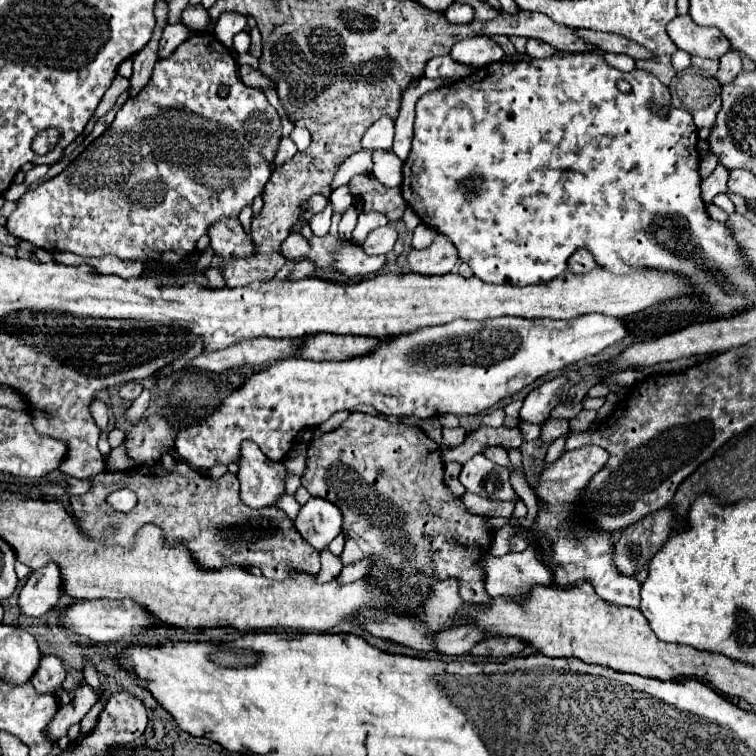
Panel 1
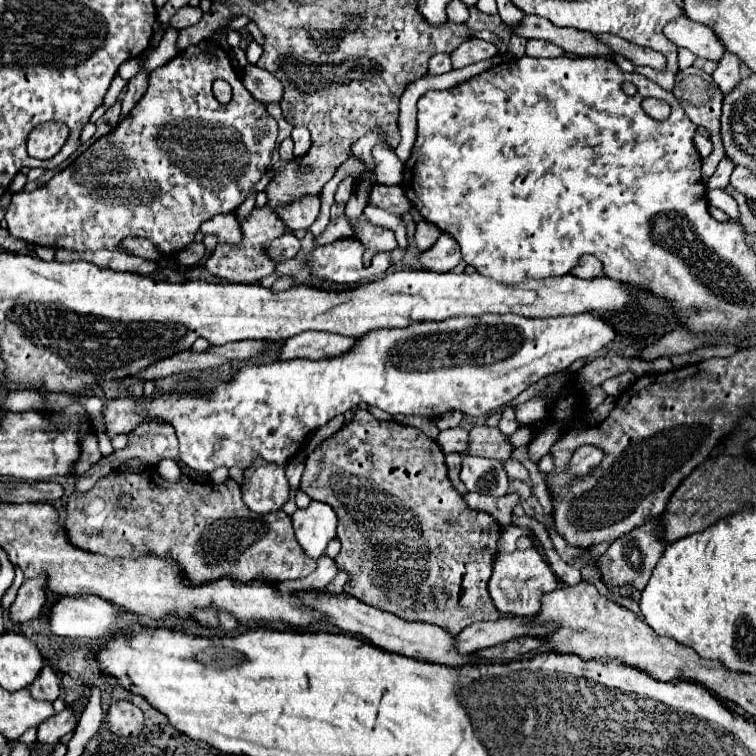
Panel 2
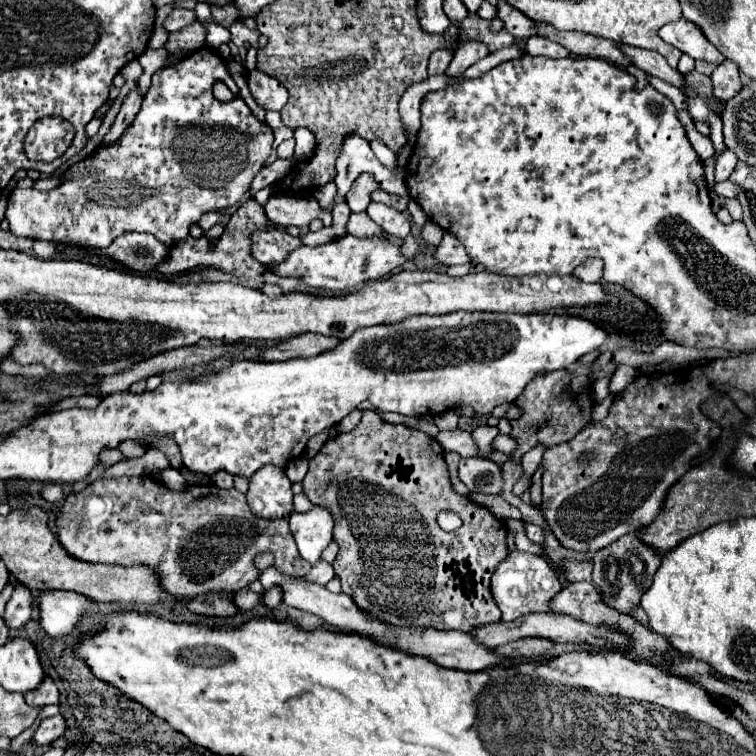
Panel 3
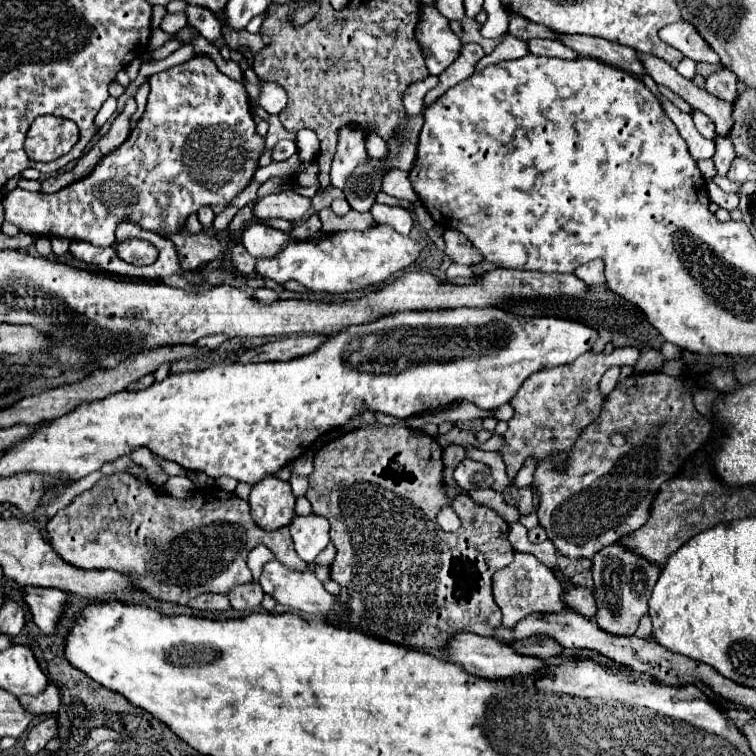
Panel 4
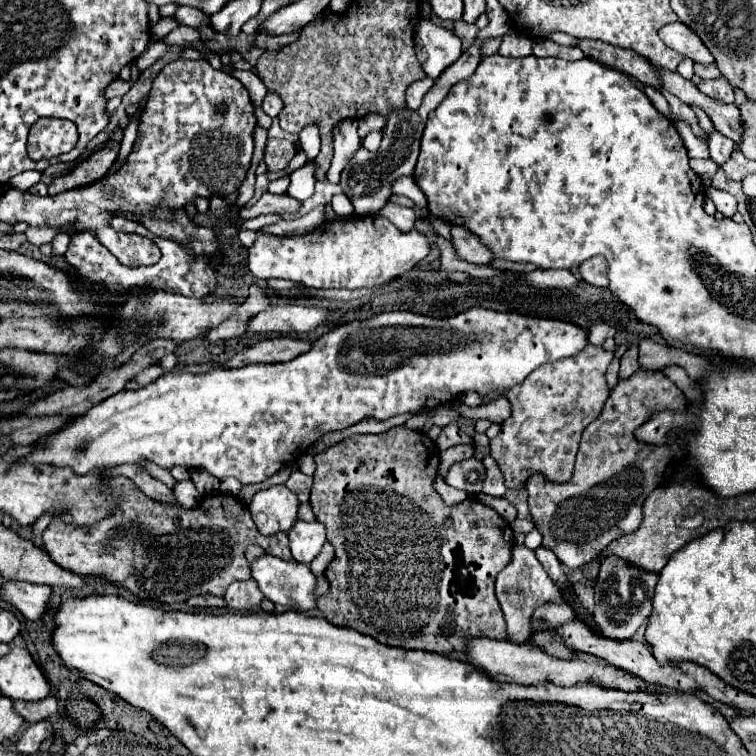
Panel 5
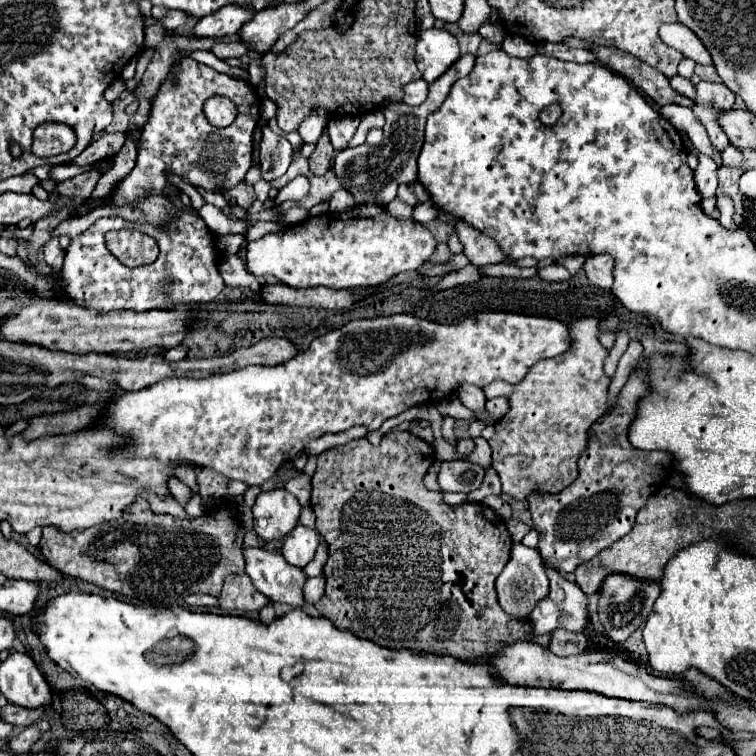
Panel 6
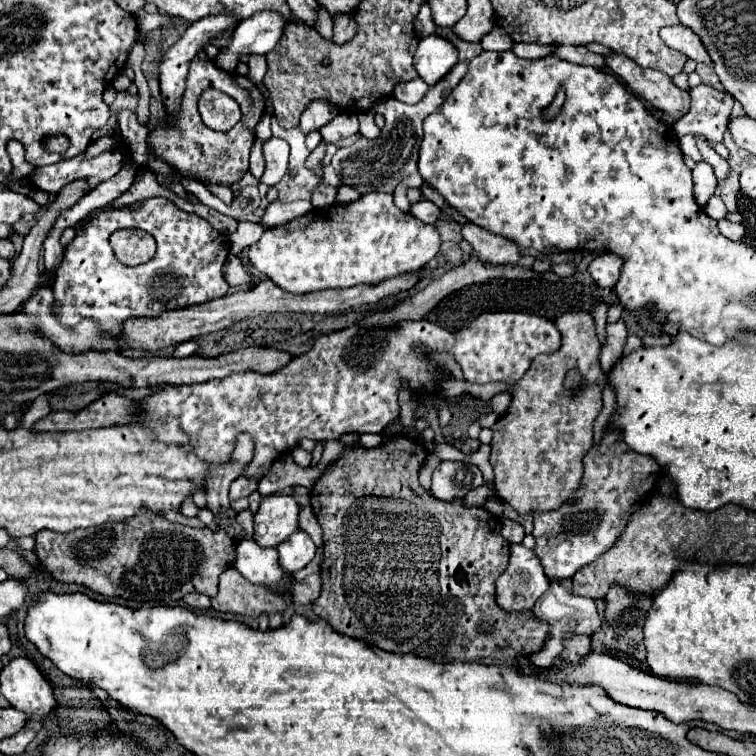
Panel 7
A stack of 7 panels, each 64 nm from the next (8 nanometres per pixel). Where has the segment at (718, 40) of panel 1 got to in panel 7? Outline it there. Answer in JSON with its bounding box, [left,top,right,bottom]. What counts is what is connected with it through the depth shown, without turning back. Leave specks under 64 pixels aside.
[660,24,710,64]

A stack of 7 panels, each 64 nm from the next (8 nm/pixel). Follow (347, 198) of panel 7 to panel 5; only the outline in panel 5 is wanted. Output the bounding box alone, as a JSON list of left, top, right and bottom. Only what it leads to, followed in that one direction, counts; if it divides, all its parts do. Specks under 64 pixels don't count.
[332,194,354,216]

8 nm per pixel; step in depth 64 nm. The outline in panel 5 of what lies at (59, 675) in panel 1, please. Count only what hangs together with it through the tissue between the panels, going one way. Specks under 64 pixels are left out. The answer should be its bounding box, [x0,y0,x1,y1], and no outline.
[14,694,58,722]

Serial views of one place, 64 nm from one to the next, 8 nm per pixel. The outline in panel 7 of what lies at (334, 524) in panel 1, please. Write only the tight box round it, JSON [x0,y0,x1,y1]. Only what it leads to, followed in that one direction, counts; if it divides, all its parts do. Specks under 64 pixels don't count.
[278,530,316,572]

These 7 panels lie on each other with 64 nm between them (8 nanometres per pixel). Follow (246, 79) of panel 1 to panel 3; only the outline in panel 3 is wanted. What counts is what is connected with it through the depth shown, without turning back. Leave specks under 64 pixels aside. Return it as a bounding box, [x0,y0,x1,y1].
[248,70,288,110]

